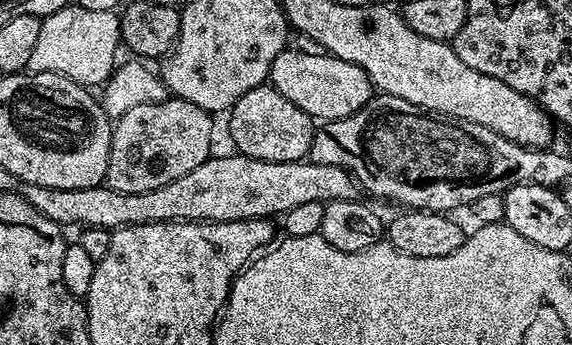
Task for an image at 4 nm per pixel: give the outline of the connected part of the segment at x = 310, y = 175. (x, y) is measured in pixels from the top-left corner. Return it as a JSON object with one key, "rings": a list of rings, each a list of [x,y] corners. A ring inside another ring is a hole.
{"rings":[[[238,153],[230,154],[216,154],[197,165],[193,173],[185,173],[185,177],[169,181],[169,185],[161,185],[161,189],[149,189],[149,193],[126,195],[106,185],[62,191],[24,183],[21,194],[35,209],[57,224],[79,223],[80,228],[108,229],[142,223],[228,223],[242,219],[282,217],[289,209],[309,201],[358,199],[361,195],[361,188],[355,182],[354,175],[337,165],[321,165],[310,161],[278,163]]]}

